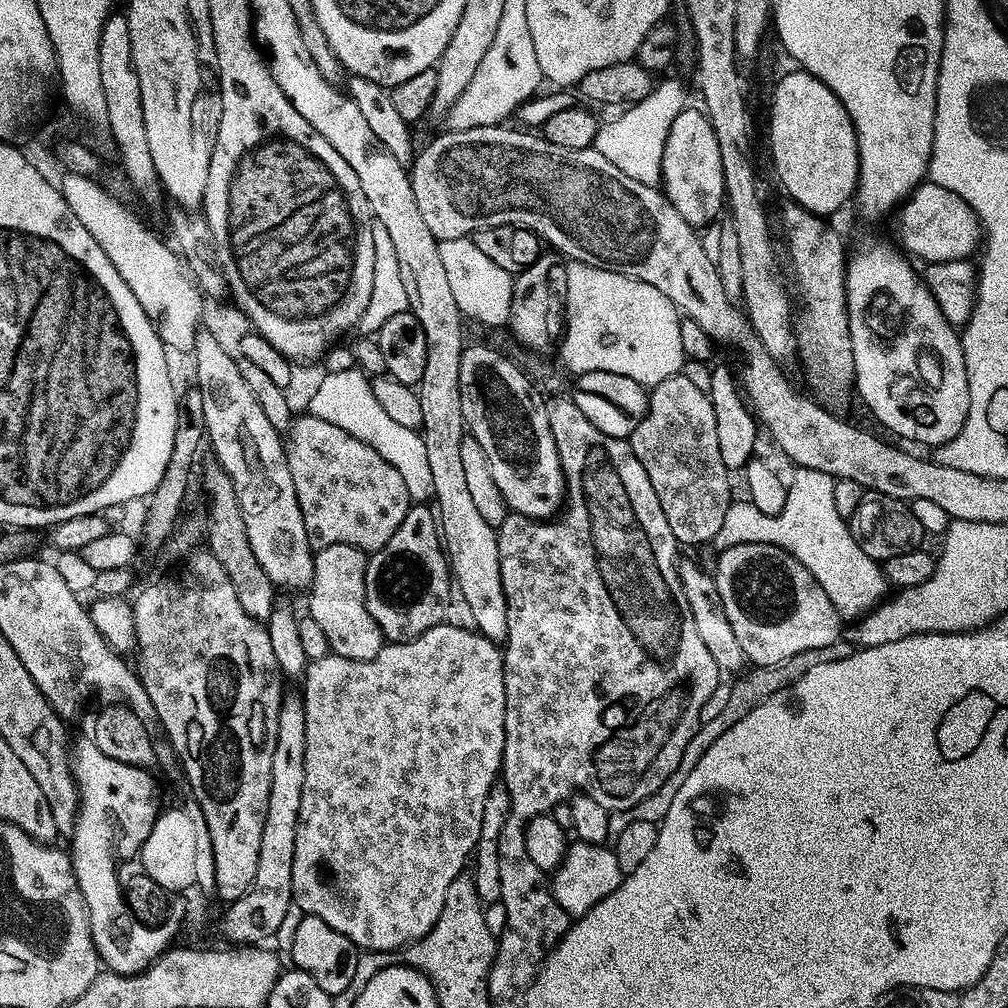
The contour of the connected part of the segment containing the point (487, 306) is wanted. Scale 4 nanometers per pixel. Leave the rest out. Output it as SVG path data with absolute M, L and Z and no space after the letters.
M454 238L439 241L442 266L446 268L446 279L450 282L450 291L459 303L459 309L465 317L481 320L484 324L507 325L512 309L513 273L502 270L498 262L490 262L482 254L479 243L472 238Z

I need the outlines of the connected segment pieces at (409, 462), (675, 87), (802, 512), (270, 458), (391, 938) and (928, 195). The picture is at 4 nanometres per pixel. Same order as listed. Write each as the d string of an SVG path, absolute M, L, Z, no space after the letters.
M359 367L344 368L341 372L332 372L312 392L308 400L307 411L326 422L334 422L342 430L354 434L362 442L366 442L398 474L402 474L402 482L406 482L409 501L428 502L434 496L434 474L430 474L430 462L426 459L424 437L415 428L398 426L382 406L378 406L378 398L374 398L369 377Z
M664 80L655 85L651 94L637 104L625 107L617 120L609 124L601 123L596 129L594 147L600 151L602 158L614 162L622 174L634 178L643 184L653 186L661 183L662 154L666 146L666 138L670 134L670 126L674 118L686 107L684 88L676 80Z
M797 467L795 471L787 485L785 506L776 515L759 514L748 498L733 499L726 510L726 518L722 518L722 526L714 541L715 547L723 550L739 544L778 546L798 558L798 562L802 562L802 566L814 574L818 586L826 590L826 598L830 598L841 617L863 618L885 599L889 591L890 585L884 579L883 567L848 568L848 522L842 514L838 514L838 506L834 506L836 480L822 470Z
M205 330L197 331L194 387L202 394L206 440L209 445L212 443L211 455L223 466L224 472L230 474L238 510L242 510L246 538L250 540L250 550L258 560L258 566L277 589L304 590L311 585L314 574L314 548L308 542L302 522L298 494L294 494L286 444L240 375L236 356L228 351L216 336Z
M445 622L426 630L426 634L413 640L401 644L385 643L378 654L369 660L351 660L329 654L311 661L304 669L302 699L306 714L306 758L294 842L292 899L295 907L301 908L301 913L322 918L326 926L334 926L338 934L346 934L346 938L350 938L350 942L354 942L361 950L395 953L421 940L438 922L450 882L461 876L465 871L464 863L467 860L469 863L476 851L479 831L482 830L482 808L486 796L502 772L506 751L504 720L506 724L509 711L506 706L501 649L479 632L468 628Z
M921 182L899 205L899 212L900 217L896 220L896 228L900 231L899 243L903 251L917 261L941 264L950 260L966 260L975 257L981 247L982 225L975 210L958 198L958 194L946 190L946 186Z

